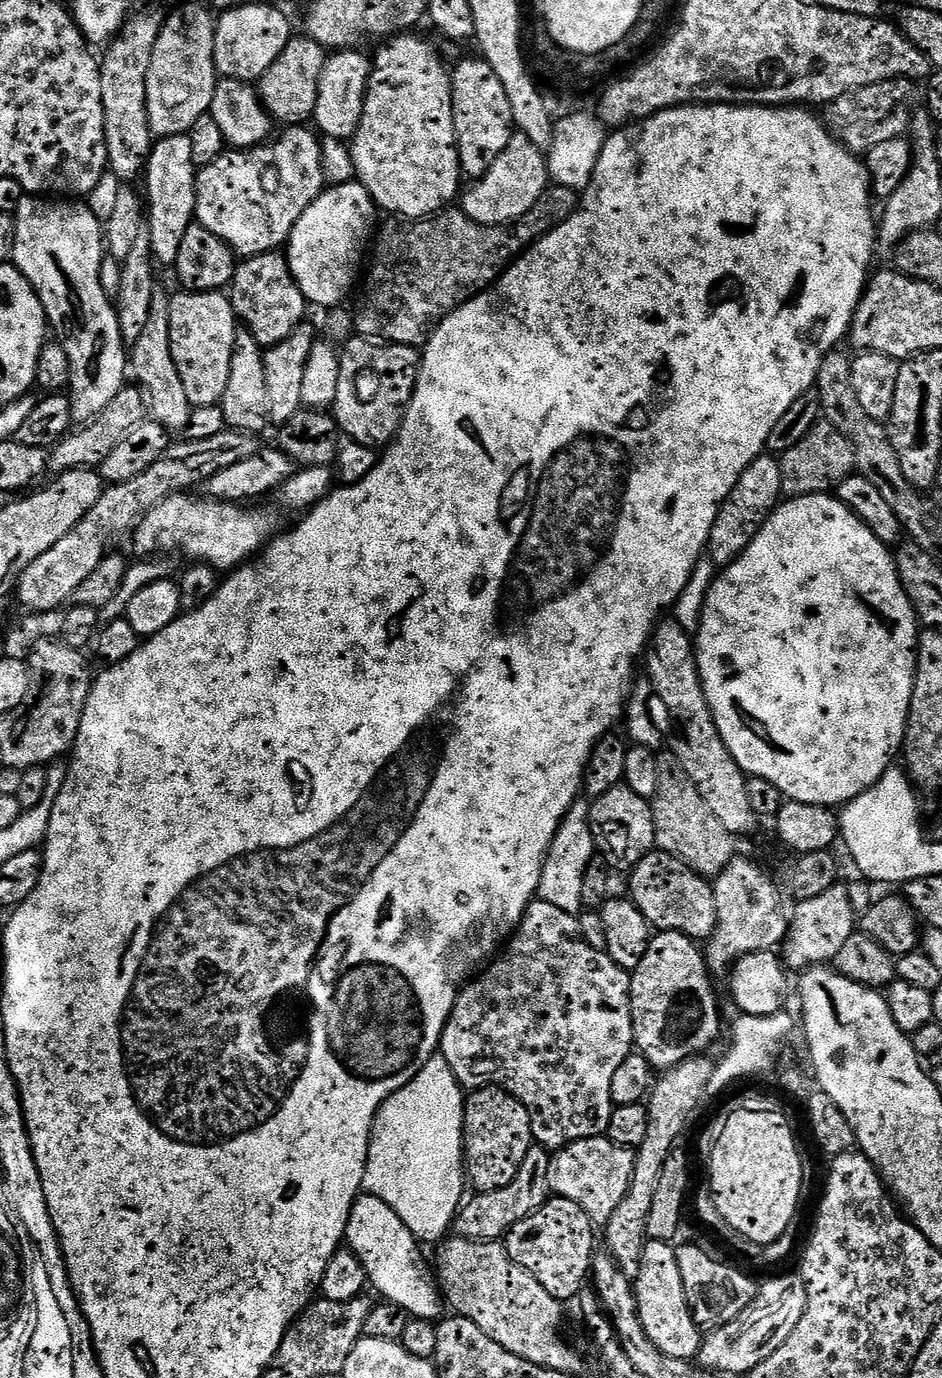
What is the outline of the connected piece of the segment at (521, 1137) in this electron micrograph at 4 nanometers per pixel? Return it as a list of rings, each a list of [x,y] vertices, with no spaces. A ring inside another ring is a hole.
[[[484,1086],[465,1099],[464,1166],[467,1179],[477,1193],[497,1192],[499,1188],[510,1186],[529,1159],[531,1148],[534,1141],[530,1114],[503,1088]]]

